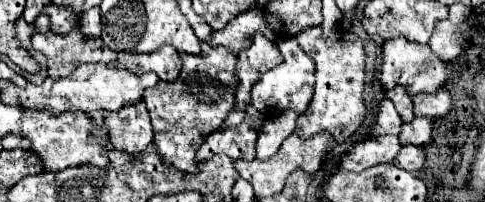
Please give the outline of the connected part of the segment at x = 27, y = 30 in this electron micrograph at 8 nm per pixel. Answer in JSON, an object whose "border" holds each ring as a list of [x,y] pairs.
{"border":[[[18,19],[18,21],[16,21],[16,37],[18,37],[18,41],[22,43],[22,47],[24,47],[26,51],[30,51],[30,53],[34,53],[32,43],[30,43],[30,39],[32,39],[34,33],[36,33],[36,29],[34,29],[32,23],[26,23],[24,19]]]}

